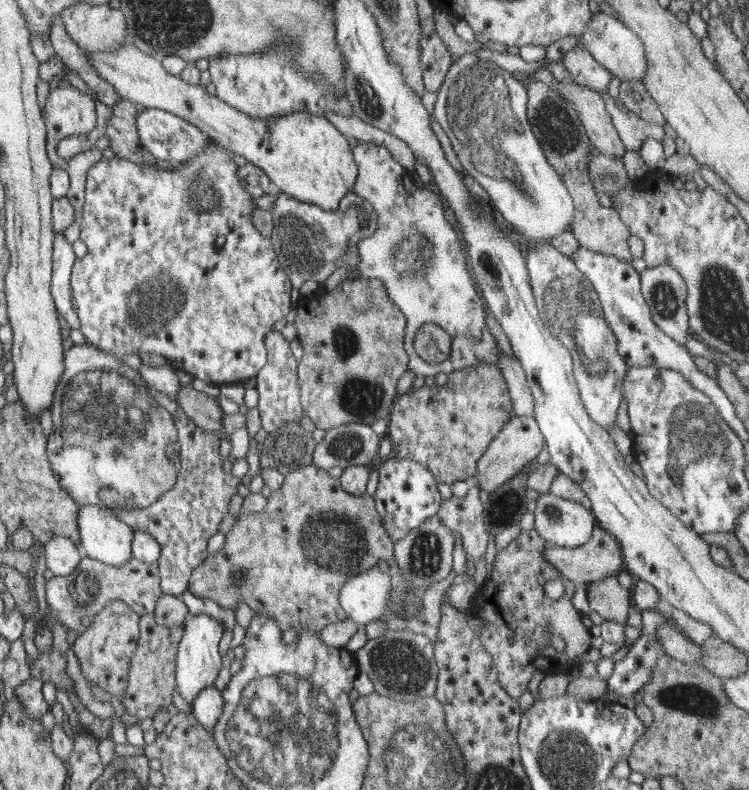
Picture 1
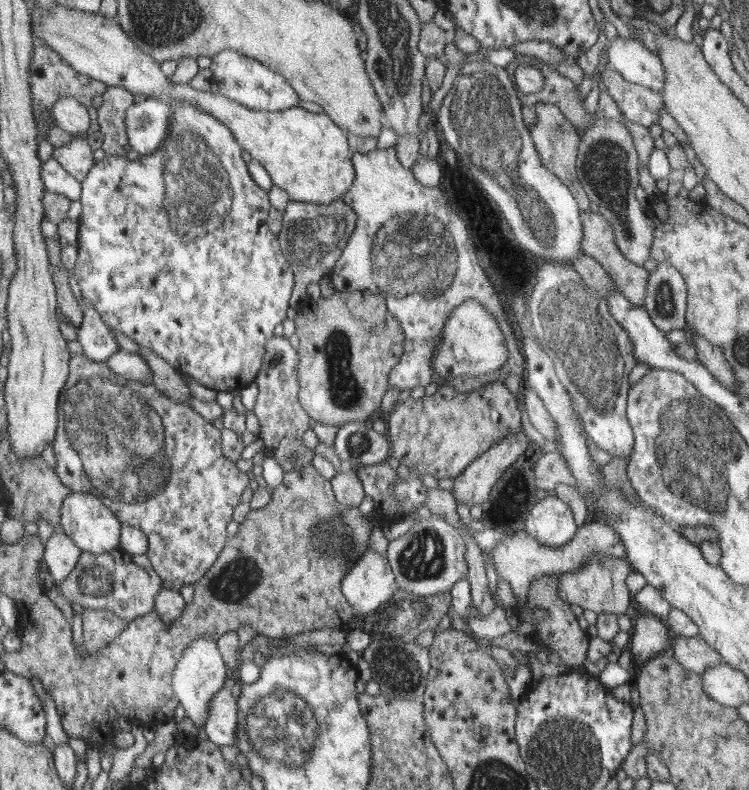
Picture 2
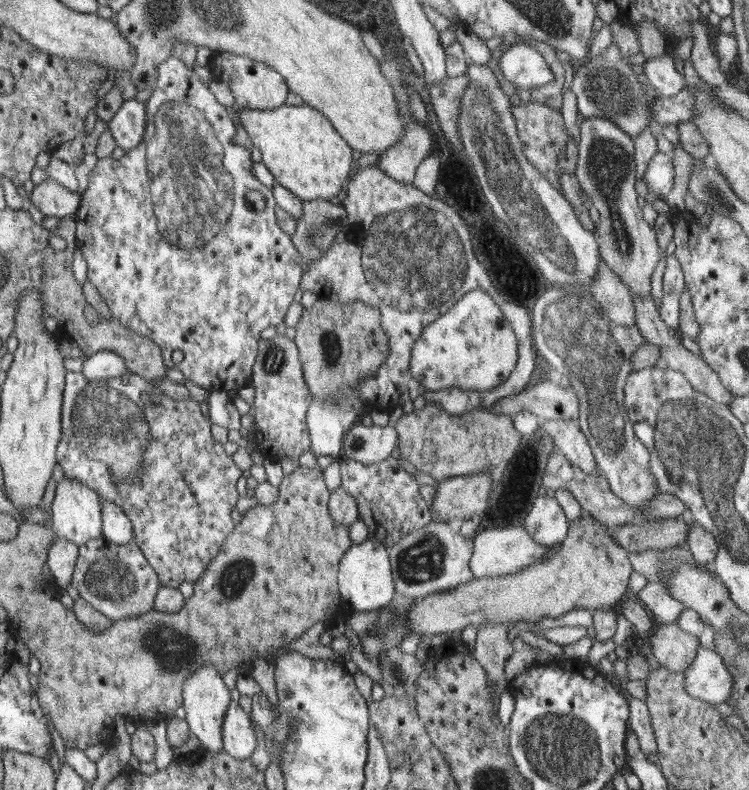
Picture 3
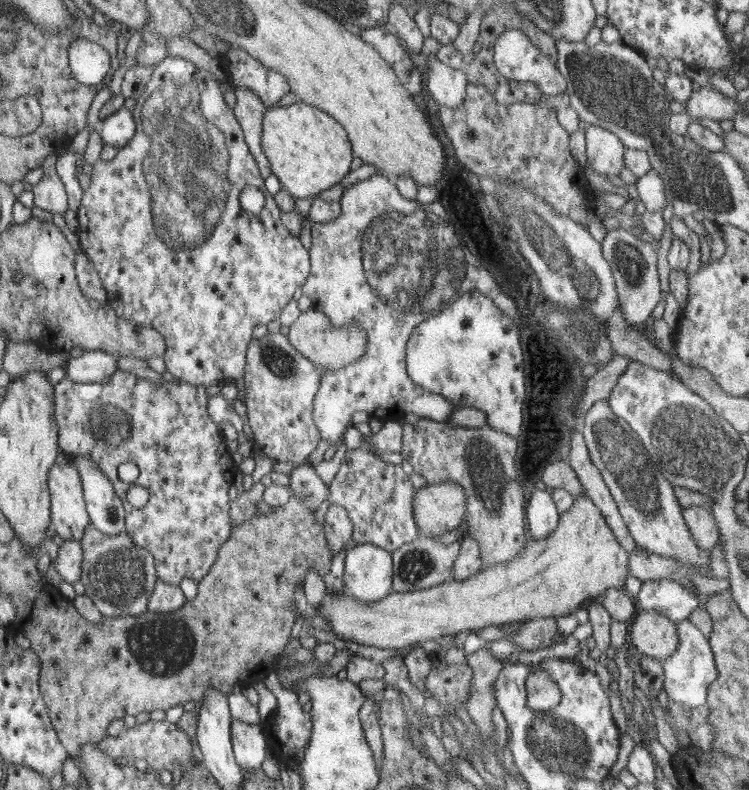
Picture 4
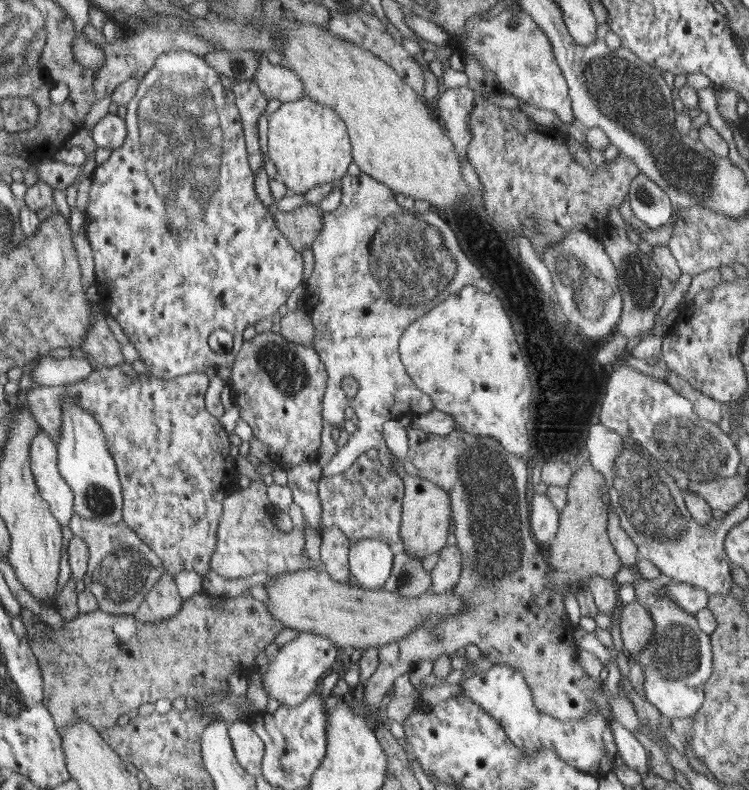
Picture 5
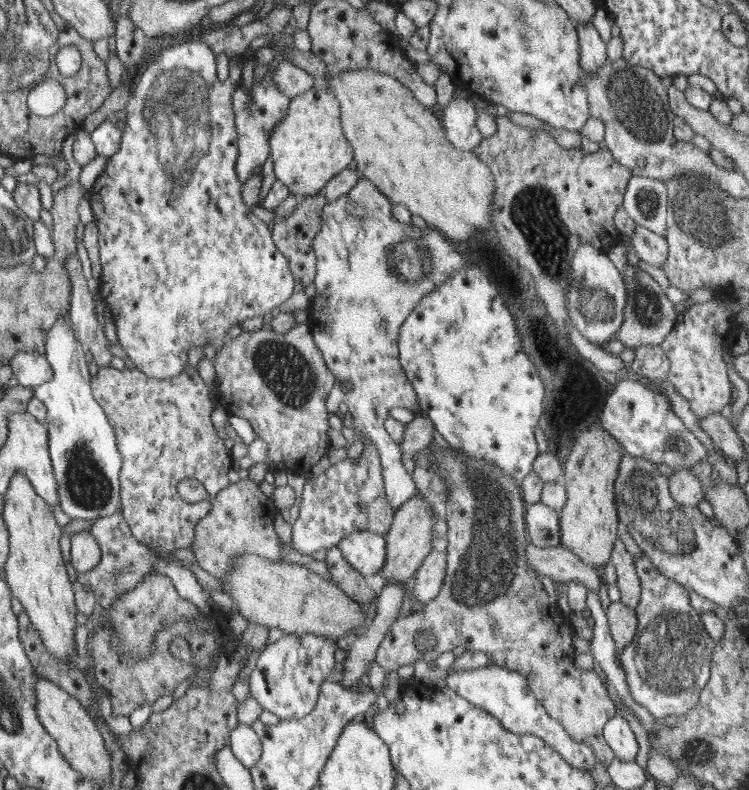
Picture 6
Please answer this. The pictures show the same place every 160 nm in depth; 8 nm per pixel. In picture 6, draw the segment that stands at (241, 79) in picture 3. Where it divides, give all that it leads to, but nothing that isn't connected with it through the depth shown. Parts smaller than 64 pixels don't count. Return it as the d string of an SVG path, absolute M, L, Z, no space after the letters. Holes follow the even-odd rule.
M284 60L271 67L271 72L273 84L291 100L308 93L314 86L315 80L306 70Z

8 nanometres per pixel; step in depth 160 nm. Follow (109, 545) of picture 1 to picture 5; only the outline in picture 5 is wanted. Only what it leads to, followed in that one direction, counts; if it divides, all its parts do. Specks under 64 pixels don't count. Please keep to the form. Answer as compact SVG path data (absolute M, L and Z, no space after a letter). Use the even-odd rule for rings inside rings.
M39 429L39 434L33 438L31 445L31 468L34 472L36 484L43 499L50 505L51 512L54 514L60 524L67 526L75 515L75 494L71 486L61 475L59 468L58 444L48 436L43 429Z

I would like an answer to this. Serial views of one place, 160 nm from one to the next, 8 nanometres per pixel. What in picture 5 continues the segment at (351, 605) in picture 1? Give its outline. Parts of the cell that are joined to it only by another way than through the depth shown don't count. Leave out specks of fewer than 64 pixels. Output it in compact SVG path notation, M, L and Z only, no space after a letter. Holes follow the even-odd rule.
M362 539L349 549L350 575L362 589L383 589L392 570L392 550L377 539Z

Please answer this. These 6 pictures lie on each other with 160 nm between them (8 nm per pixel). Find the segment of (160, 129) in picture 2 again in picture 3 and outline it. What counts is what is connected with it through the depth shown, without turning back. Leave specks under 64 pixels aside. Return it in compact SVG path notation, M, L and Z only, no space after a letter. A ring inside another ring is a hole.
M130 100L118 109L109 127L118 146L126 151L136 148L142 143L146 130L146 108L142 102Z

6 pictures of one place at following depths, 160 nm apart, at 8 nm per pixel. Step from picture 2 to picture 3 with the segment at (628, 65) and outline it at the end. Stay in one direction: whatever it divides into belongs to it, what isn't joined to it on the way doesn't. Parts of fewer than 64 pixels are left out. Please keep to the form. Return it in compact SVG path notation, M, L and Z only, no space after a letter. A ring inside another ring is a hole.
M664 55L661 58L639 61L639 67L644 72L646 81L656 88L656 92L660 93L660 96L676 96L685 88L685 78L676 70L672 57Z

